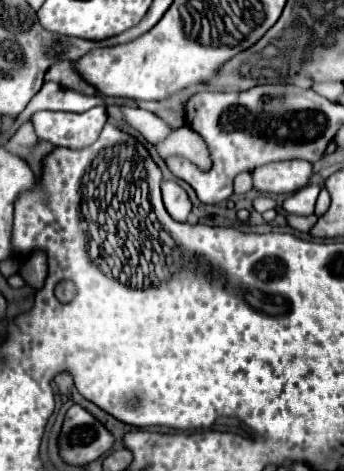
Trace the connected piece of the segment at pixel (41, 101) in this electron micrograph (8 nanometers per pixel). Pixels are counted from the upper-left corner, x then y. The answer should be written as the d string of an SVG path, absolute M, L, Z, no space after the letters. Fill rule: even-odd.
M45 83L41 91L31 99L31 103L25 107L19 121L29 119L35 111L71 111L71 113L83 113L95 105L103 105L99 97L87 97L81 93L75 93L71 89L63 89L57 83Z

